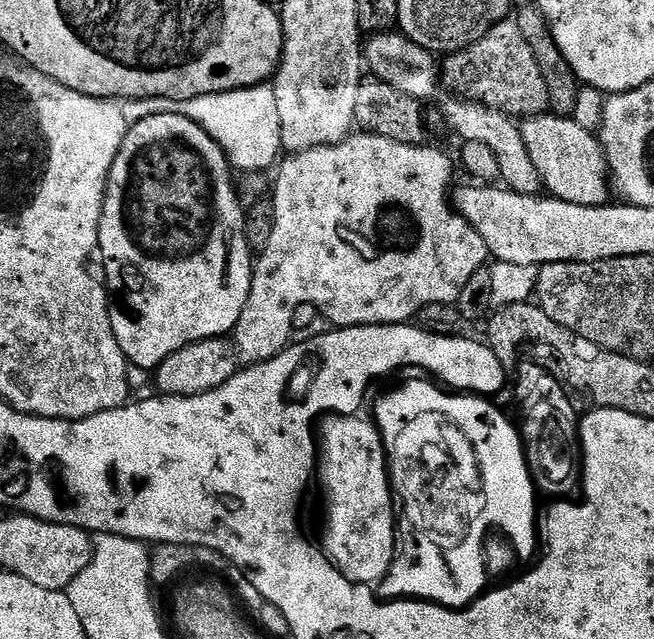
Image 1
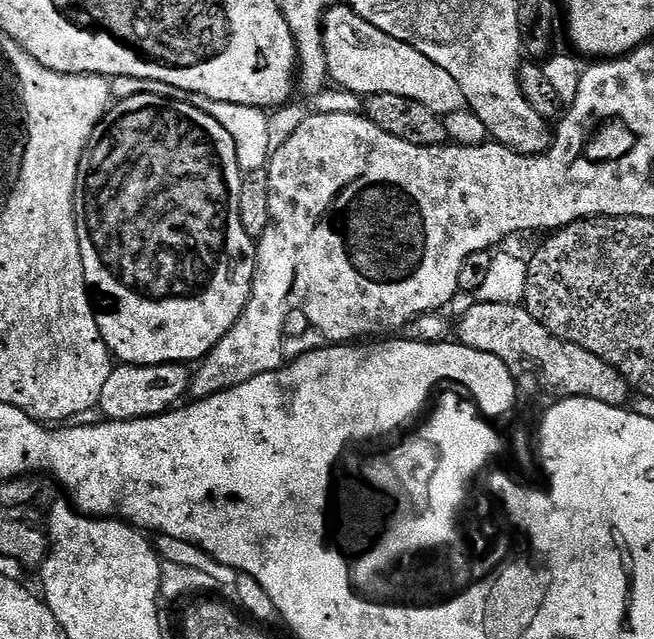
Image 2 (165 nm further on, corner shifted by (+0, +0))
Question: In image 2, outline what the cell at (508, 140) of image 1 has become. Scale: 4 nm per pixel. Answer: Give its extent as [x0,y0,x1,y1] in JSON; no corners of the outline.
[324,6,466,117]

